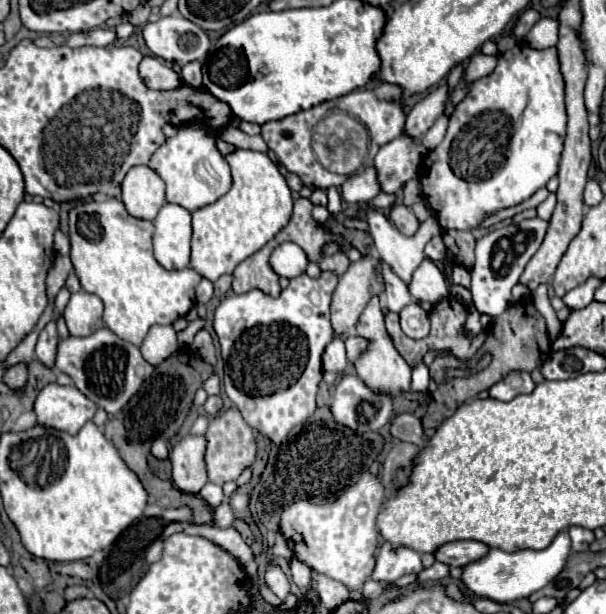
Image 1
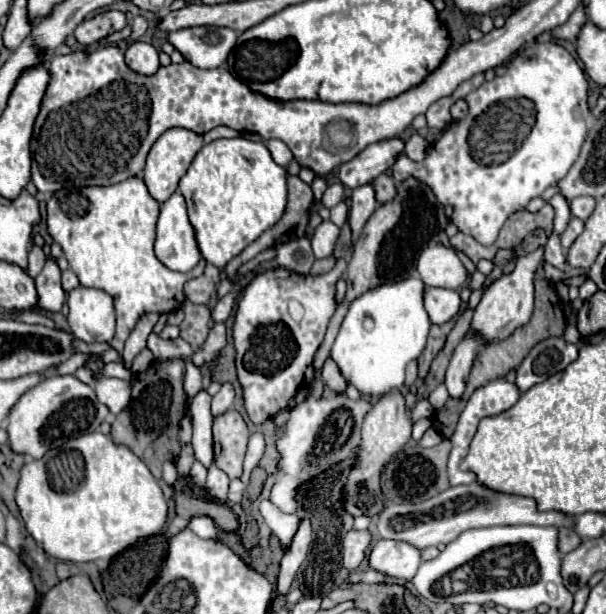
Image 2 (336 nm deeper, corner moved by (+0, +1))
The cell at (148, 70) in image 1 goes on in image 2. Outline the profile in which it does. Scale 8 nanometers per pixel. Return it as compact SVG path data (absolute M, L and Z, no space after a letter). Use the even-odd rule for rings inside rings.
M133 42L125 52L125 62L131 70L151 76L159 70L159 54L147 42Z

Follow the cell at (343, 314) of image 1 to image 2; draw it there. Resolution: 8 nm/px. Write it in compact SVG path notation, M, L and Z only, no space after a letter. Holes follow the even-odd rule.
M407 178L403 182L397 182L397 194L393 200L381 204L371 218L367 220L363 234L359 238L359 242L355 242L353 246L353 258L347 266L347 296L343 300L343 306L337 306L325 340L319 346L315 360L313 360L313 368L321 370L325 360L329 358L335 334L343 322L343 314L347 314L347 302L351 302L351 298L357 298L359 294L367 292L371 286L379 286L379 284L387 284L387 282L399 282L403 278L403 260L405 260L405 278L417 276L417 258L421 254L421 250L429 244L433 232L437 232L437 242L443 242L445 236L445 228L447 228L449 218L445 216L445 206L437 202L435 194L431 192L429 186L425 186L423 182L419 182L417 178Z

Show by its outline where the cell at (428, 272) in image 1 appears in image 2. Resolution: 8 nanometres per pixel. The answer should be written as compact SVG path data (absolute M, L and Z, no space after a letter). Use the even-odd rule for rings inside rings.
M435 242L427 244L425 250L421 251L416 268L427 286L439 286L451 290L463 288L469 276L457 252L445 244Z

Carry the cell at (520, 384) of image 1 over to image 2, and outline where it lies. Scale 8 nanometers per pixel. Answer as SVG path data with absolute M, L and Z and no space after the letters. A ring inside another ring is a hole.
M505 378L493 380L493 382L489 382L489 384L481 386L481 388L477 388L477 390L471 394L471 398L469 398L465 410L461 412L461 418L459 418L459 422L457 422L457 428L455 428L455 434L451 436L453 450L451 450L451 454L449 454L449 466L447 466L451 486L471 484L471 482L477 480L477 476L475 476L473 472L469 472L469 470L461 470L461 468L459 468L459 464L461 464L463 458L467 456L467 450L469 450L469 444L471 444L475 432L477 432L477 426L479 426L479 422L481 422L483 418L487 418L487 416L497 416L497 414L509 410L517 400L519 400L519 390L517 390L517 386L511 384L511 382L507 382Z

